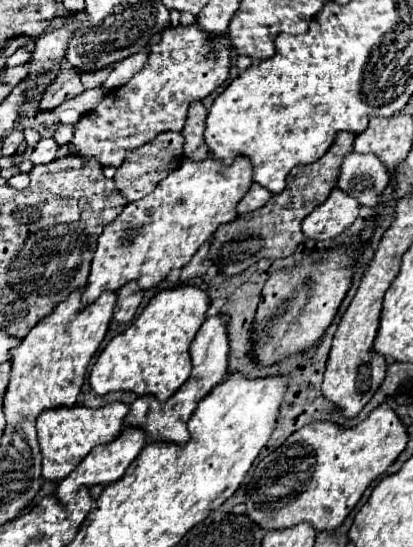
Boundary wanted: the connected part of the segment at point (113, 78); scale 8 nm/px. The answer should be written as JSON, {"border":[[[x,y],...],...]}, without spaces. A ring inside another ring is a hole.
{"border":[[[135,54],[135,56],[129,56],[129,58],[117,62],[113,72],[105,80],[103,88],[105,90],[115,90],[115,88],[127,84],[133,78],[133,74],[137,74],[145,66],[145,60],[147,60],[147,54]]]}

